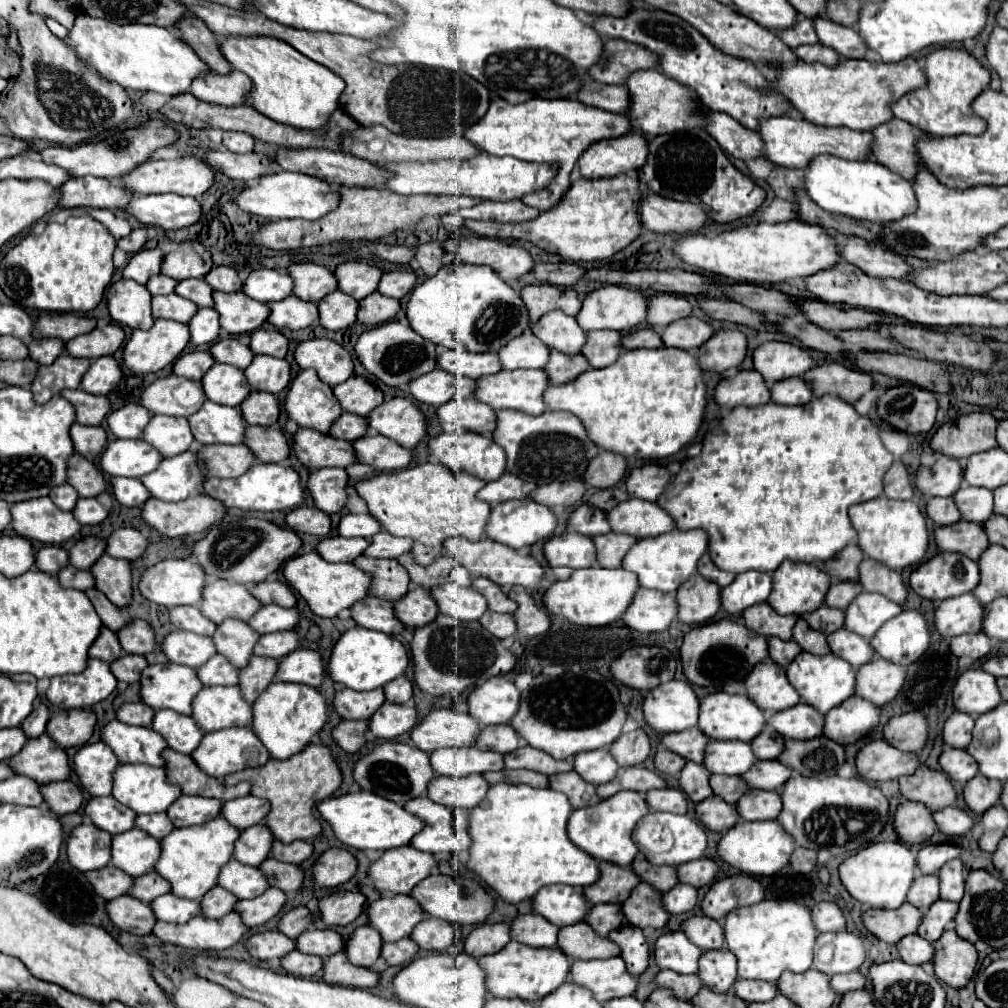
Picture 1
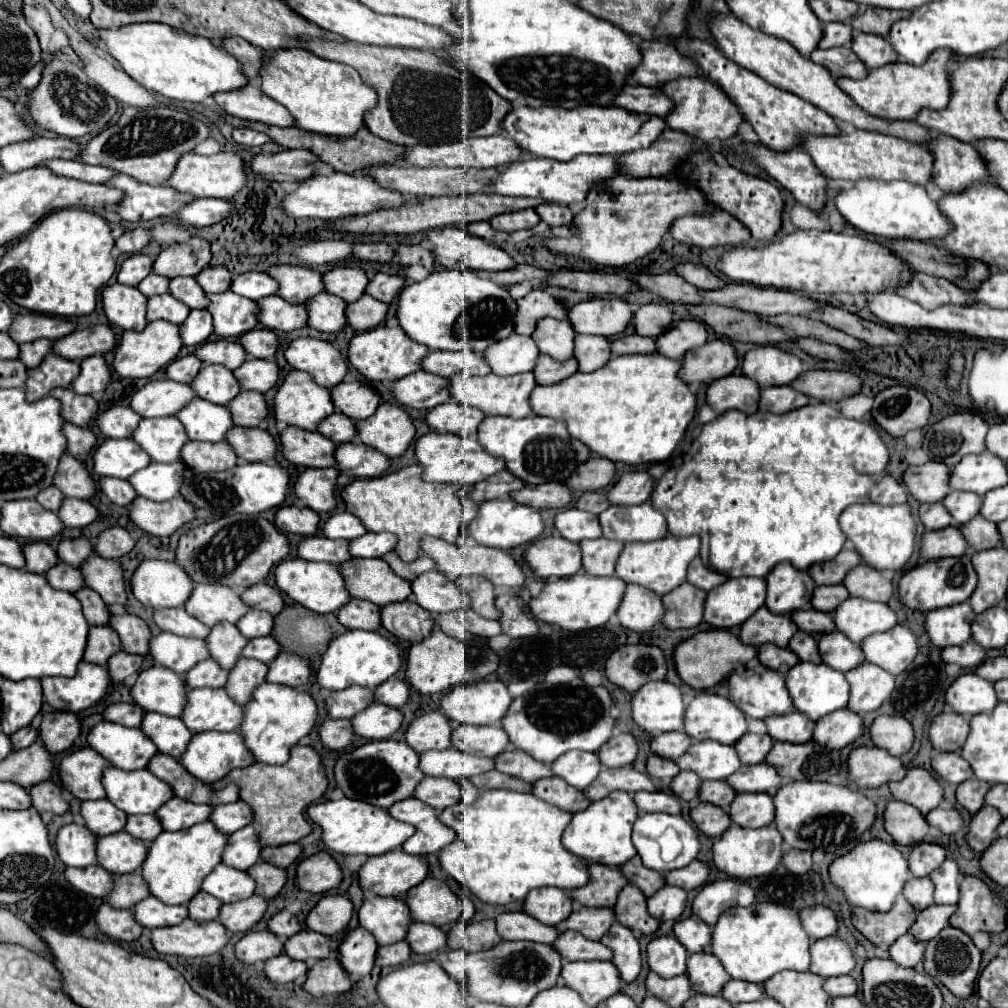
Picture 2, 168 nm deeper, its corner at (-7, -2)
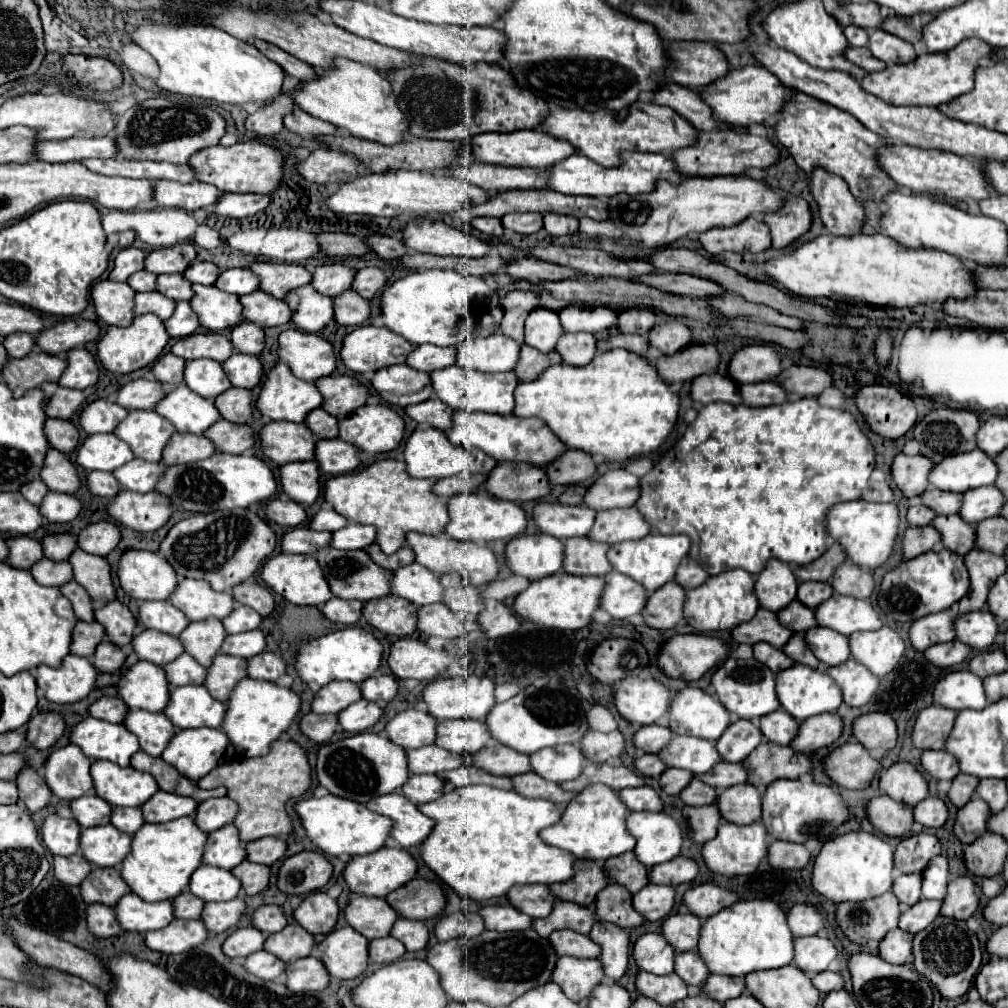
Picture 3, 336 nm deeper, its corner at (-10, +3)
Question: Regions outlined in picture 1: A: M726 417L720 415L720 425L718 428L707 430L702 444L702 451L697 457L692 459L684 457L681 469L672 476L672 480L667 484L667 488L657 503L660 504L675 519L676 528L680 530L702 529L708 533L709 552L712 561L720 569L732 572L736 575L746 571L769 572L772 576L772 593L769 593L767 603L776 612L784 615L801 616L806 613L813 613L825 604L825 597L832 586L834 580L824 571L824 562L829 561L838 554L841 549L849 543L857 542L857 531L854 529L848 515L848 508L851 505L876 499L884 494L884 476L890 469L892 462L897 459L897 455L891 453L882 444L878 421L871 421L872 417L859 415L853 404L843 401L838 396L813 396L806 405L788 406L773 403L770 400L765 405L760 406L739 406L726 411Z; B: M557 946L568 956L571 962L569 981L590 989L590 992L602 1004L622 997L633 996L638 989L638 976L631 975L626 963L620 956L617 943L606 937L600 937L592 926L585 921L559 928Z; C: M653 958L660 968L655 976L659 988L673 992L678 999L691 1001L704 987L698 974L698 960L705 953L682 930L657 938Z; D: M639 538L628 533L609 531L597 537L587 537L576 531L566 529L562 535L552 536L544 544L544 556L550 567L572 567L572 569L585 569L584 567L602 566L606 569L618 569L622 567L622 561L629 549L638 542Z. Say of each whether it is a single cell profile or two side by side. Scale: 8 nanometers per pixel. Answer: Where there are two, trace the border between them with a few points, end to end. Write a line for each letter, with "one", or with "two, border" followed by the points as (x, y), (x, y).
A: two, border (823, 562), (785, 559), (770, 573)
B: two, border (619, 956), (574, 959), (571, 962)
C: two, border (660, 970), (668, 968), (677, 972), (696, 974)
D: two, border (593, 538), (596, 552), (599, 565)

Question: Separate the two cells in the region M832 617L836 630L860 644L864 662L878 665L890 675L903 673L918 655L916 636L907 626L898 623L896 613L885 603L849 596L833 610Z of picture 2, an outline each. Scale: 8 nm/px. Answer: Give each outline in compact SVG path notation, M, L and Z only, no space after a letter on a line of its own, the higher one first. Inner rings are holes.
M851 596L833 610L832 617L836 630L857 644L899 624L896 613L887 604Z
M900 623L889 629L889 631L875 633L863 639L860 648L862 648L864 655L864 662L878 665L893 676L903 673L903 671L914 662L915 657L918 655L916 636L907 626Z

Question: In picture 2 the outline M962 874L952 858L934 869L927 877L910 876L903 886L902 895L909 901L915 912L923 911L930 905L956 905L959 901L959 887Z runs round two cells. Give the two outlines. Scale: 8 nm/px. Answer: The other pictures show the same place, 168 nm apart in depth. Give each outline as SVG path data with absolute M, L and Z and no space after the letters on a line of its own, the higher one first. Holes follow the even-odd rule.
M952 858L946 860L939 868L934 869L929 874L931 883L934 883L934 904L937 905L956 905L959 901L959 887L962 874L959 866Z
M910 876L903 886L902 895L909 901L915 912L918 912L934 904L934 890L934 883L931 883L929 876Z

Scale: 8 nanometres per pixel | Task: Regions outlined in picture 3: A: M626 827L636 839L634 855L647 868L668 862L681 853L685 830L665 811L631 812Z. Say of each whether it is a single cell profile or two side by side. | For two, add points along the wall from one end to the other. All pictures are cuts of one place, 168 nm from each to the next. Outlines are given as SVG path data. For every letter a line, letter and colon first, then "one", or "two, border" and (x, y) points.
A: one

